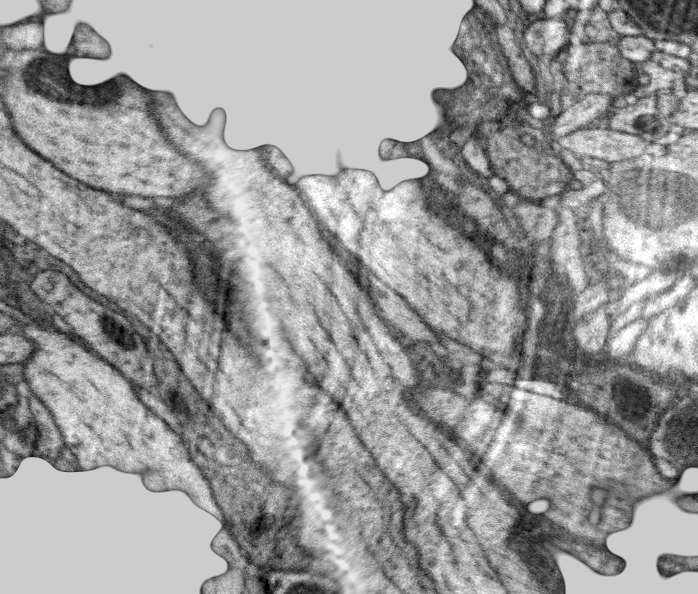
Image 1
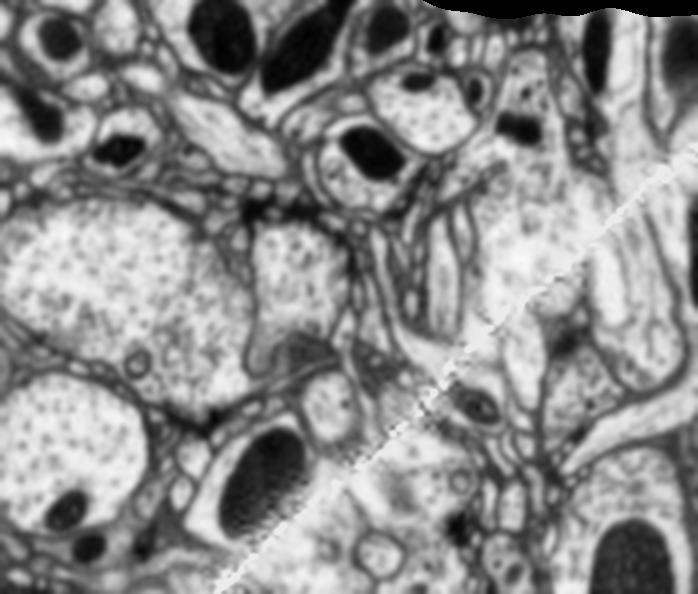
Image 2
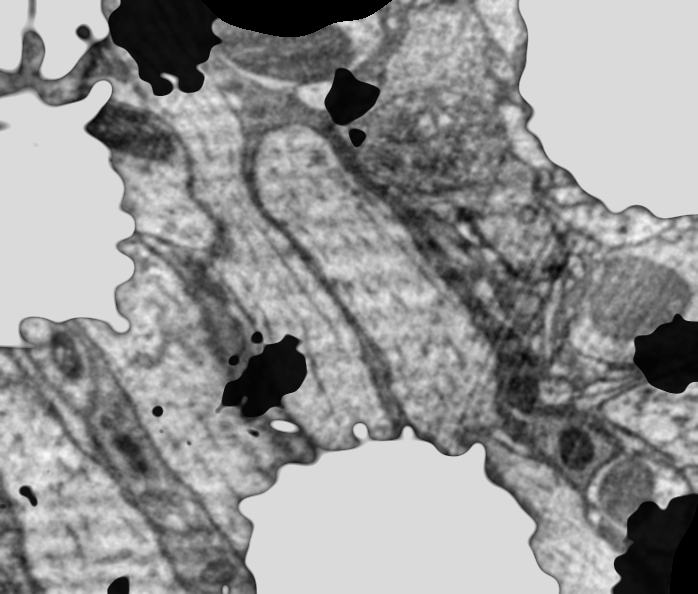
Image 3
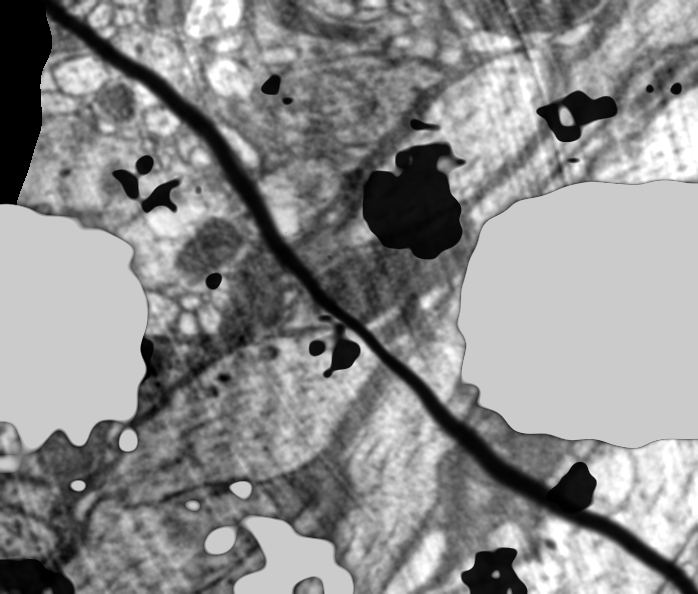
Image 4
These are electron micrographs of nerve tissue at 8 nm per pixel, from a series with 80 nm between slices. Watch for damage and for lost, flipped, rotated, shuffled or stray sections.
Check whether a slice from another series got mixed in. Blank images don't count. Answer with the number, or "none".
2

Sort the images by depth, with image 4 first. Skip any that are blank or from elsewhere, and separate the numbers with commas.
4, 1, 3

